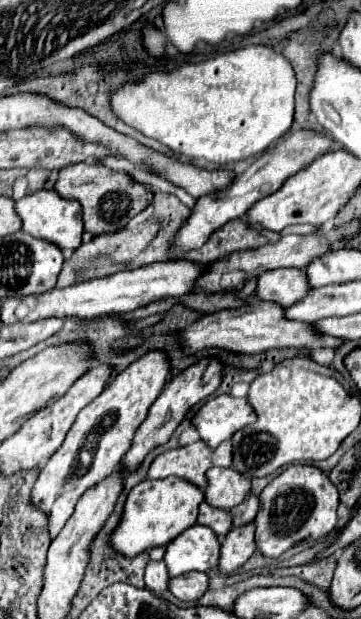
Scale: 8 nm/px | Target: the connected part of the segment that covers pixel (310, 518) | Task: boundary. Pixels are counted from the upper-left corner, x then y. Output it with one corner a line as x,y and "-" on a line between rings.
293,464
265,486
259,496
261,504
255,518
257,550
265,558
279,558
301,542
325,538
337,524
339,492
325,472
311,464

